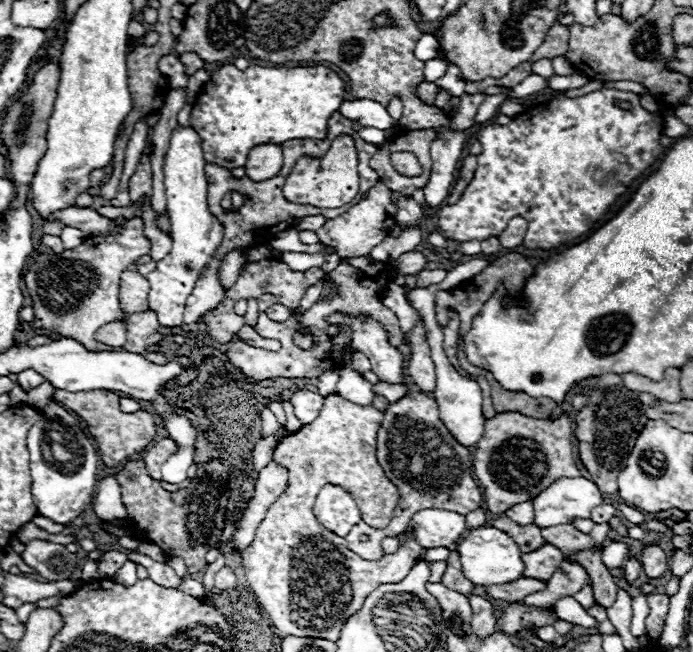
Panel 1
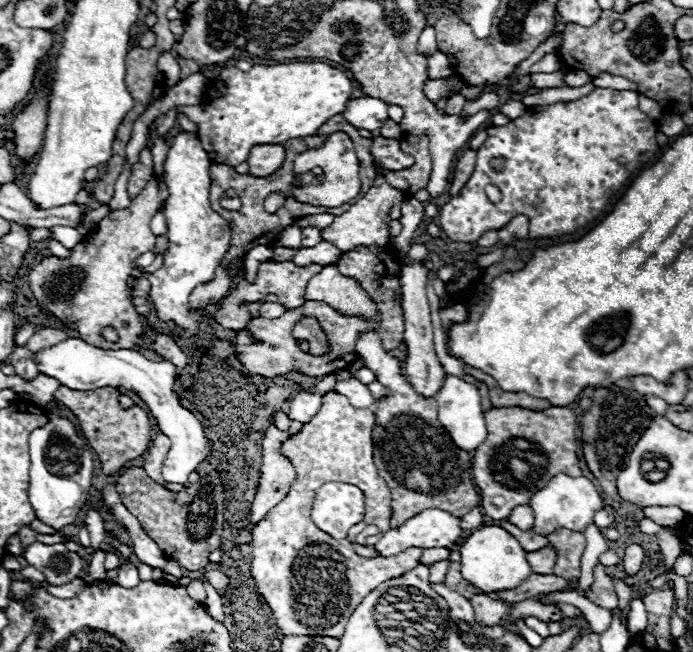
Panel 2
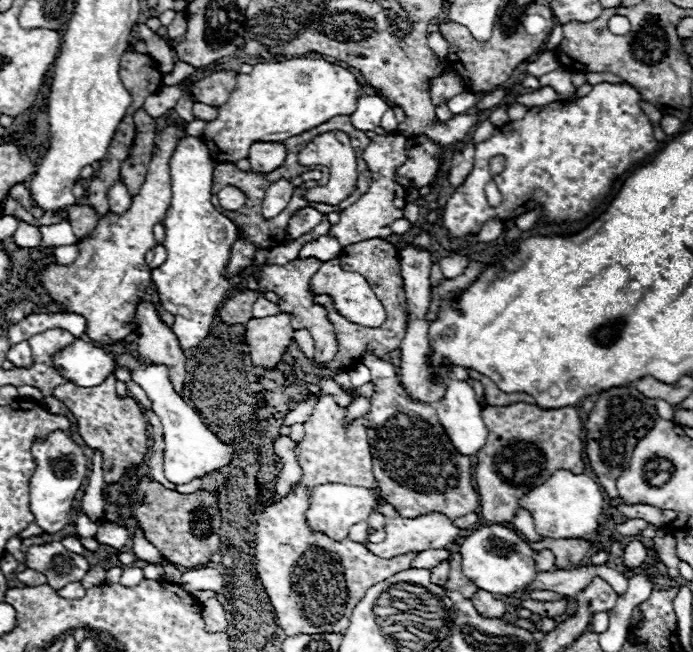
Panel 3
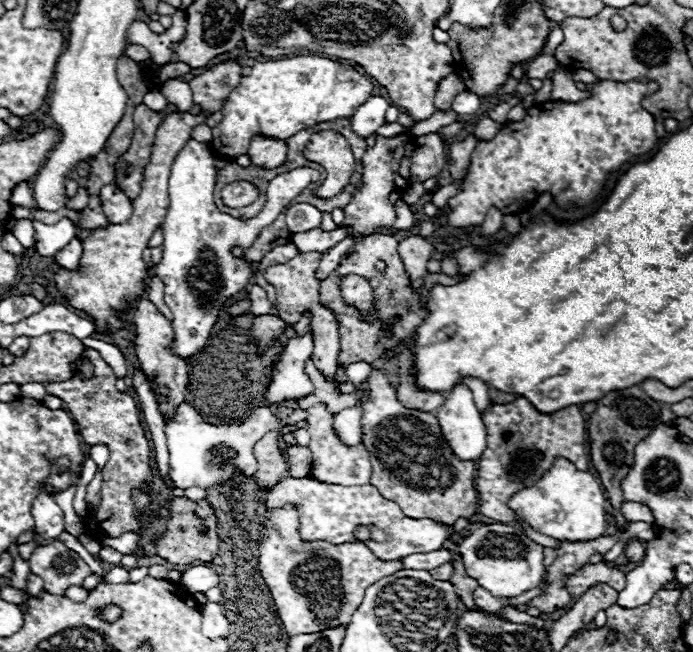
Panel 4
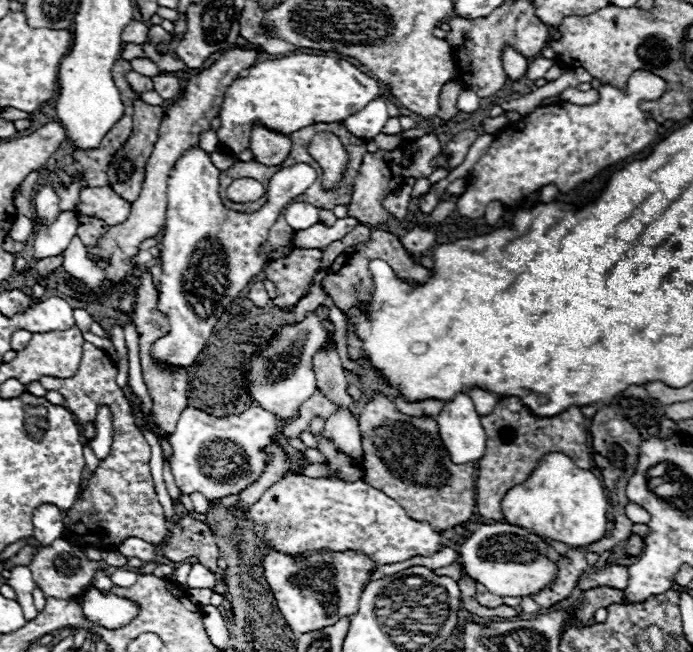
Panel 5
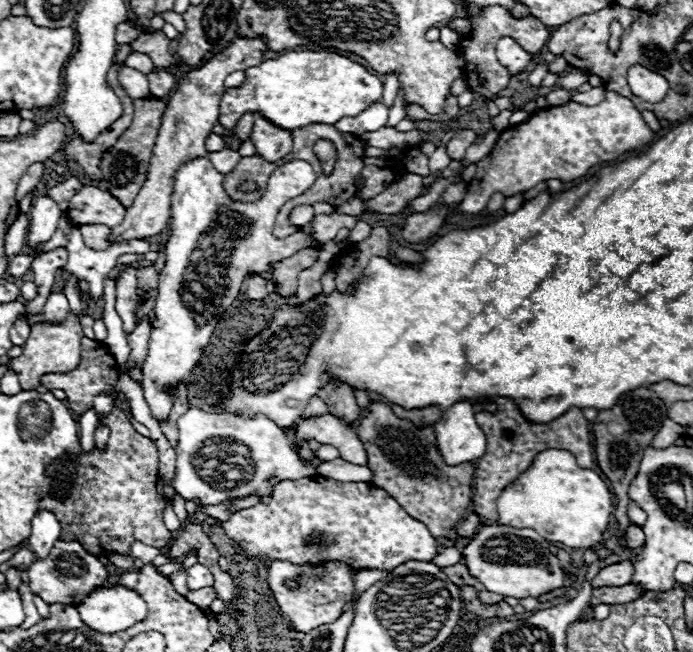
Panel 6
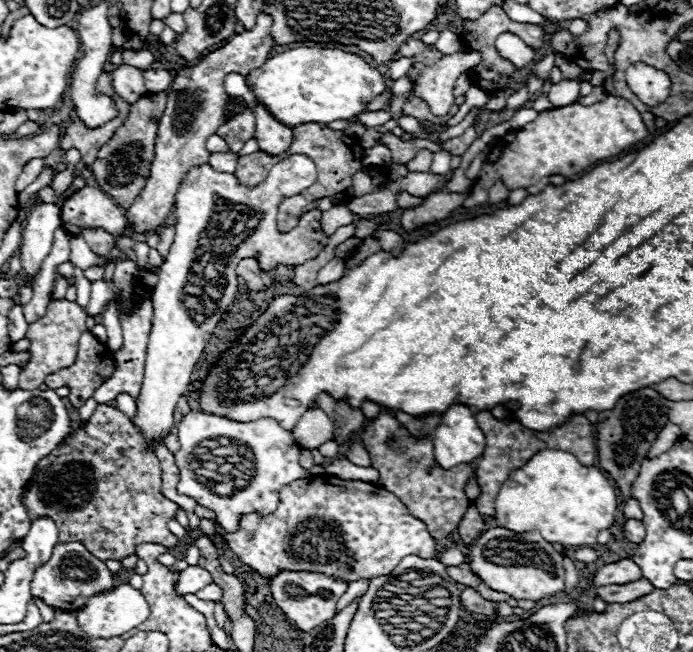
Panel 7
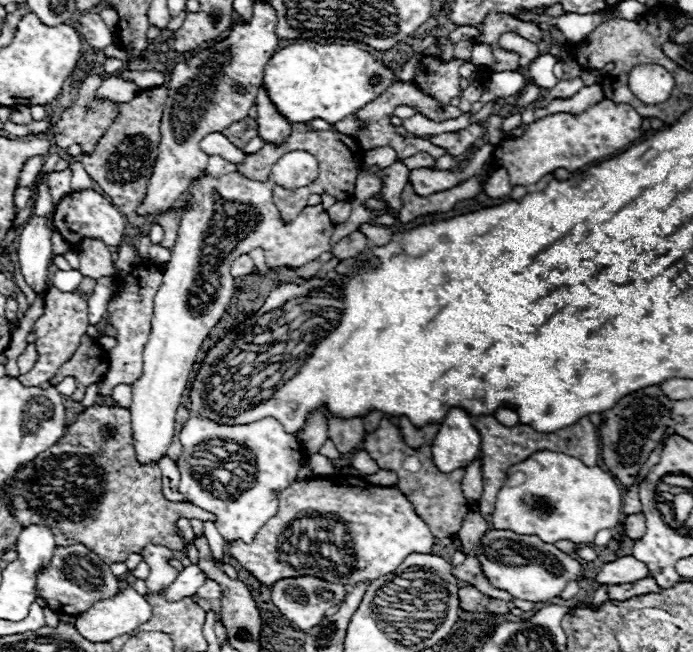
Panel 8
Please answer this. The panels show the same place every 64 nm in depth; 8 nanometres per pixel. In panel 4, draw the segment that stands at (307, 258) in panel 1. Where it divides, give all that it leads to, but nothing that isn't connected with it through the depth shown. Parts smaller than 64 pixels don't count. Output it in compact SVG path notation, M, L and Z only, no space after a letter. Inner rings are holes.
M338 226L330 232L324 232L322 228L312 228L308 232L300 232L292 236L292 242L300 252L326 252L340 240L344 240L350 232L350 226Z

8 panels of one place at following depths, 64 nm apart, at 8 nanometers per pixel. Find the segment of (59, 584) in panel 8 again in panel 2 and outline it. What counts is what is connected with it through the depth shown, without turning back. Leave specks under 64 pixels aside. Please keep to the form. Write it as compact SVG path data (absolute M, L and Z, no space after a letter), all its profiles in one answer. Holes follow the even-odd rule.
M34 542L24 550L24 560L38 568L48 584L66 584L74 578L82 578L86 570L86 562L76 554L66 550L66 546L60 544L42 544Z

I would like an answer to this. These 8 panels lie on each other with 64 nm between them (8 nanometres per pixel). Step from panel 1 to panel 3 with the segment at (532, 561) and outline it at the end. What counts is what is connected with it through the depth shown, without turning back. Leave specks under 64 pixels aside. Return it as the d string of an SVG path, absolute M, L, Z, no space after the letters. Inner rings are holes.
M540 550L536 552L536 564L538 564L538 570L554 570L554 554L552 550Z

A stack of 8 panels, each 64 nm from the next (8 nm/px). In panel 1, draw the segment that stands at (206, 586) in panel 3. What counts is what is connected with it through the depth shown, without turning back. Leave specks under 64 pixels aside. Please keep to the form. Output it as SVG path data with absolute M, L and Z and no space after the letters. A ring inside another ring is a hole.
M222 568L218 574L216 574L216 588L220 590L228 590L228 588L234 588L236 586L236 576L230 568Z

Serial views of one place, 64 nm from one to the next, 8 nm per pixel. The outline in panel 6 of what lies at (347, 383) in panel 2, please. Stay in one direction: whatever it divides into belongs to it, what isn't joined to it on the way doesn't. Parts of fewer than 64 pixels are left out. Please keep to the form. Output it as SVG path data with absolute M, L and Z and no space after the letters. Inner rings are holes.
M320 416L320 418L304 418L296 424L298 440L316 440L320 444L332 444L340 450L340 456L352 464L366 466L366 450L354 432L354 426L346 426L336 416Z

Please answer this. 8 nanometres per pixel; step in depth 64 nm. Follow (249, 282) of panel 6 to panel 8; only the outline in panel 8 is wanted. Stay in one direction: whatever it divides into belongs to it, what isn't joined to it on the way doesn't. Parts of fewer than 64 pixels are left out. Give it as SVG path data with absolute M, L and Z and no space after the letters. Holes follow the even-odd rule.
M248 254L244 256L238 256L234 262L232 262L232 274L250 274L254 270L254 262L250 260Z

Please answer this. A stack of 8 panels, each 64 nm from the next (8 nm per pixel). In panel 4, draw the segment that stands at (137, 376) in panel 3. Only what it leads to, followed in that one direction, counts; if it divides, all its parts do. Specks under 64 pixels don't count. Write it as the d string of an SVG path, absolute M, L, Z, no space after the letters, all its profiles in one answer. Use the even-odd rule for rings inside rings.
M180 404L174 420L168 422L164 426L164 432L168 436L168 450L170 450L170 478L174 480L176 488L192 488L198 486L202 490L208 490L212 486L224 486L230 484L230 478L234 476L236 468L244 474L244 476L254 476L258 470L258 460L254 458L254 444L268 434L270 430L276 430L280 426L280 420L272 414L270 408L256 408L250 412L248 418L244 418L242 422L232 422L232 424L210 424L204 420L204 416L192 408L190 404ZM218 446L228 446L232 450L238 452L238 458L234 460L234 464L222 464L216 466L210 462L210 450L218 448Z

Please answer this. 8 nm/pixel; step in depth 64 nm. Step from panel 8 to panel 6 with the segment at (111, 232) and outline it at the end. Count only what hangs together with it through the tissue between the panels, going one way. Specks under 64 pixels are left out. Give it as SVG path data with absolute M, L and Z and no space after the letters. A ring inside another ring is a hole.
M82 186L82 190L70 200L66 214L72 226L104 224L114 228L124 220L126 208L106 190L96 186Z

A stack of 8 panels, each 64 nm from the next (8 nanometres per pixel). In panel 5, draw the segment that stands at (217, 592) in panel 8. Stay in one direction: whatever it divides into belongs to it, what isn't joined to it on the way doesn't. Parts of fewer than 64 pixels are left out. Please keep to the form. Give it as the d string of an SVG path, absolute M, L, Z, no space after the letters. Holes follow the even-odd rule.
M202 588L202 590L188 590L188 598L190 598L194 604L206 606L206 604L210 604L212 590L210 590L210 588Z

